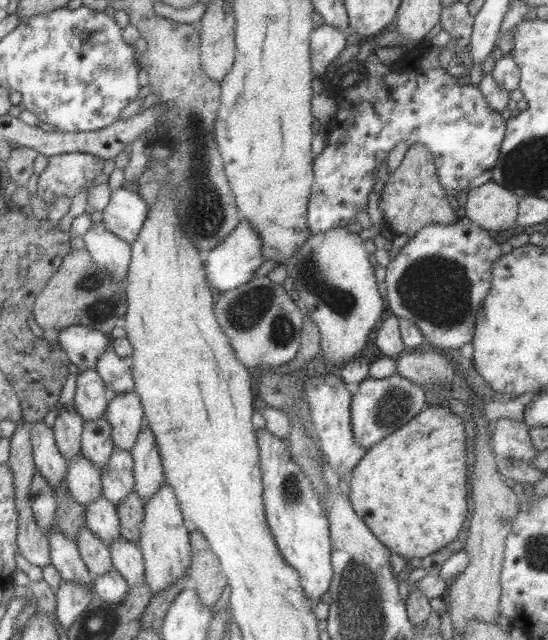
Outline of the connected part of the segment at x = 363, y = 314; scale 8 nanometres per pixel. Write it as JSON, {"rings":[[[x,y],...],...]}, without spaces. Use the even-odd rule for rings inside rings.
{"rings":[[[345,227],[331,228],[327,232],[311,234],[305,244],[301,244],[283,263],[285,276],[291,280],[294,300],[307,309],[307,316],[317,325],[320,332],[320,354],[327,366],[340,362],[343,364],[361,355],[361,350],[367,342],[367,333],[377,327],[379,321],[386,315],[373,266],[365,251],[364,241],[357,234],[351,234]]]}

